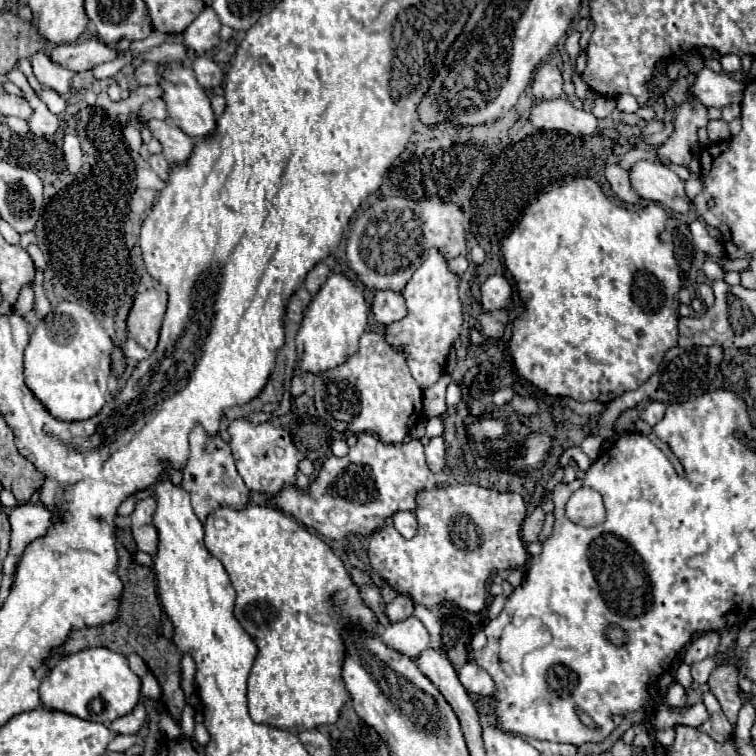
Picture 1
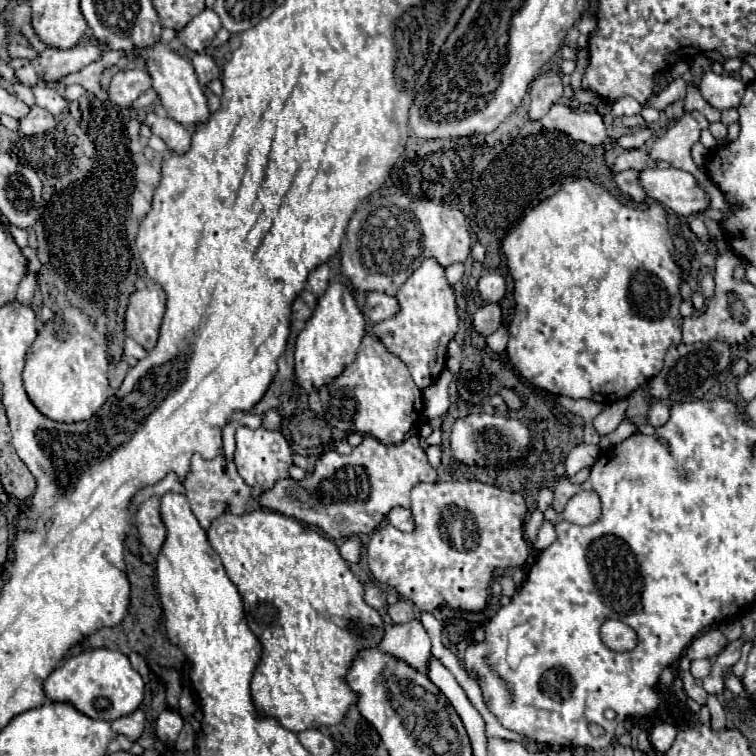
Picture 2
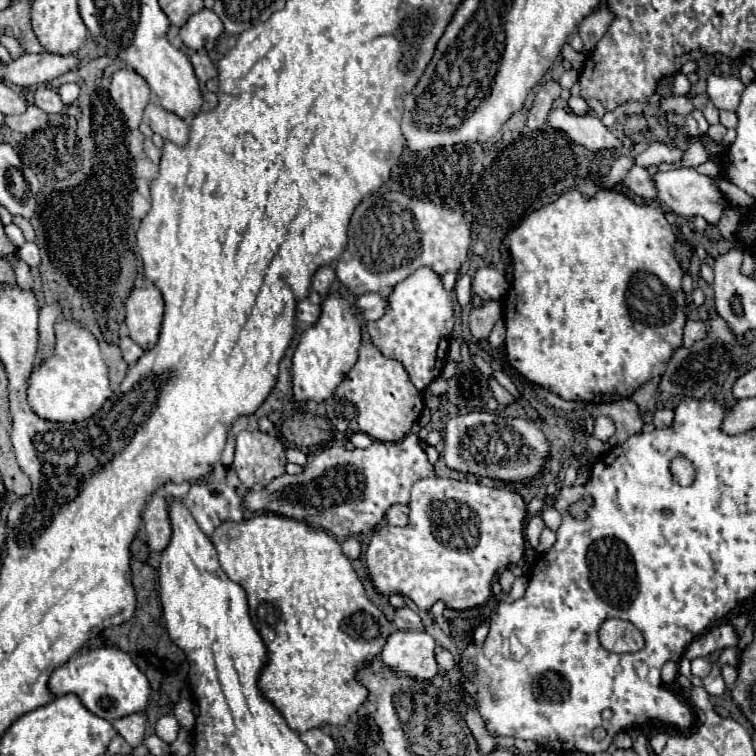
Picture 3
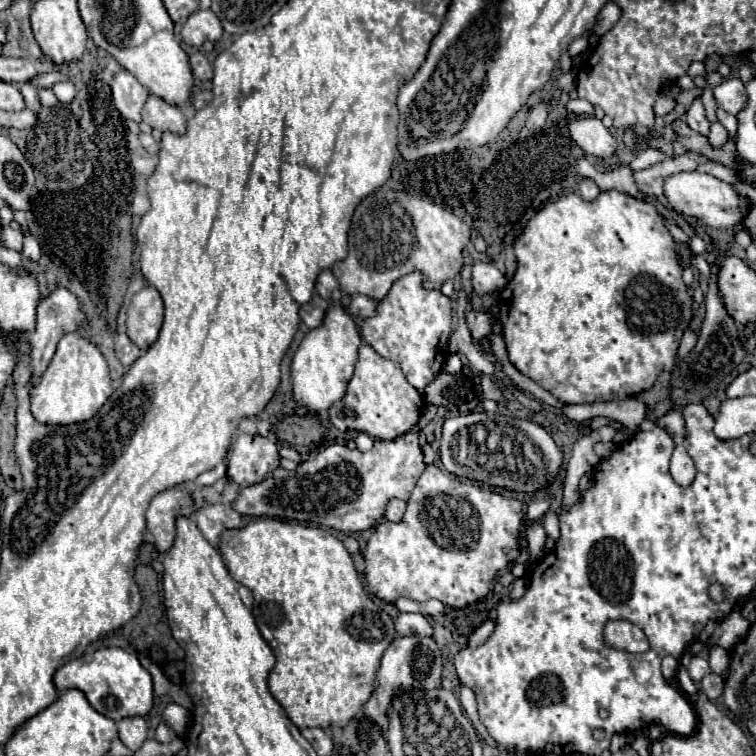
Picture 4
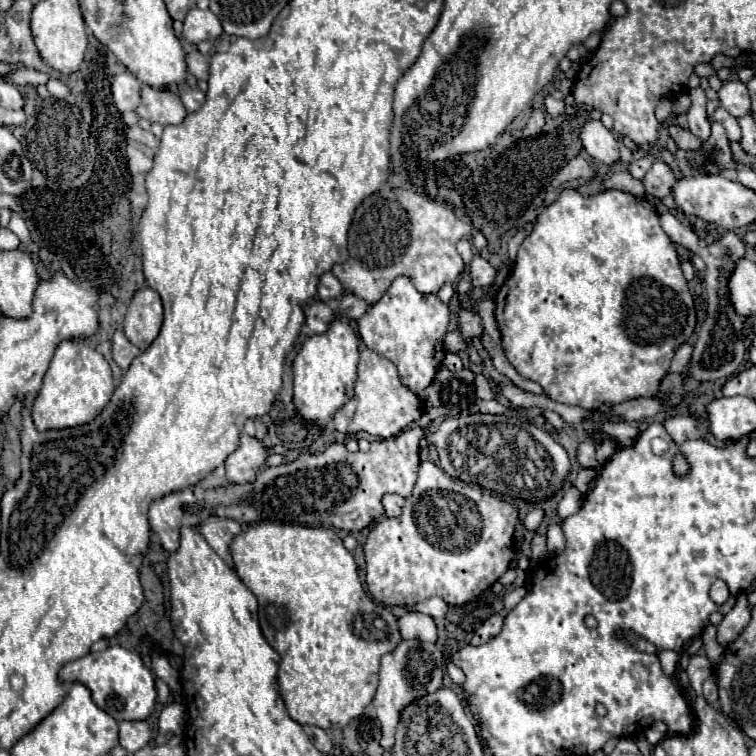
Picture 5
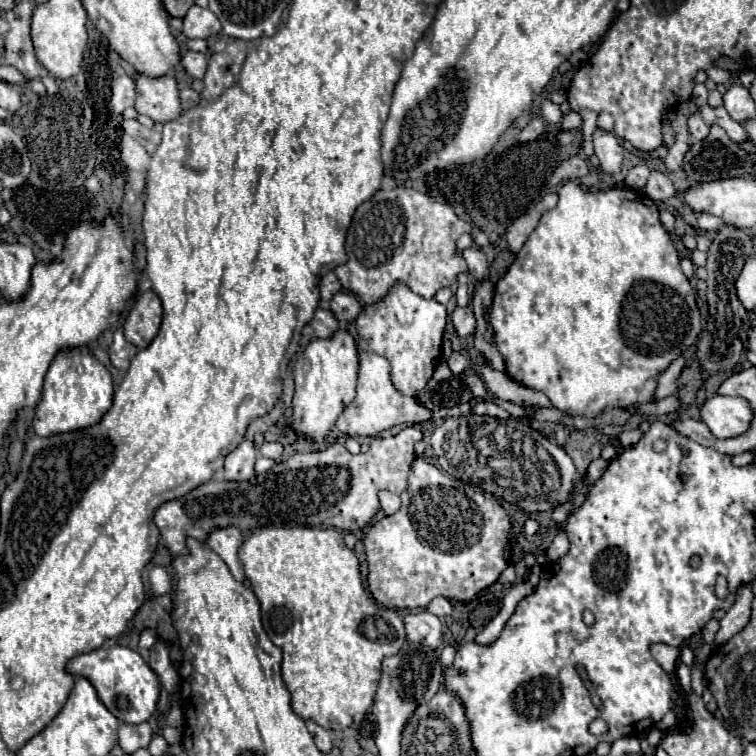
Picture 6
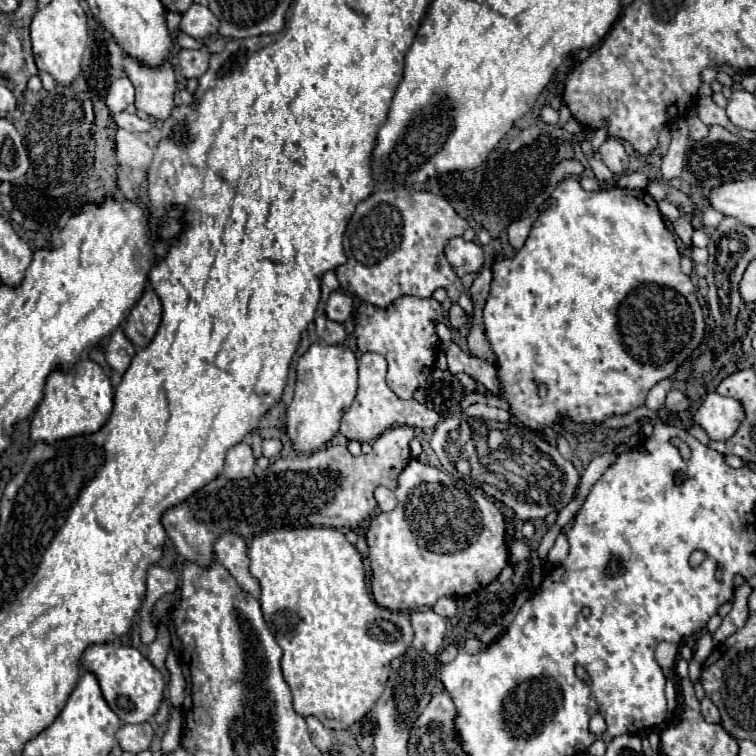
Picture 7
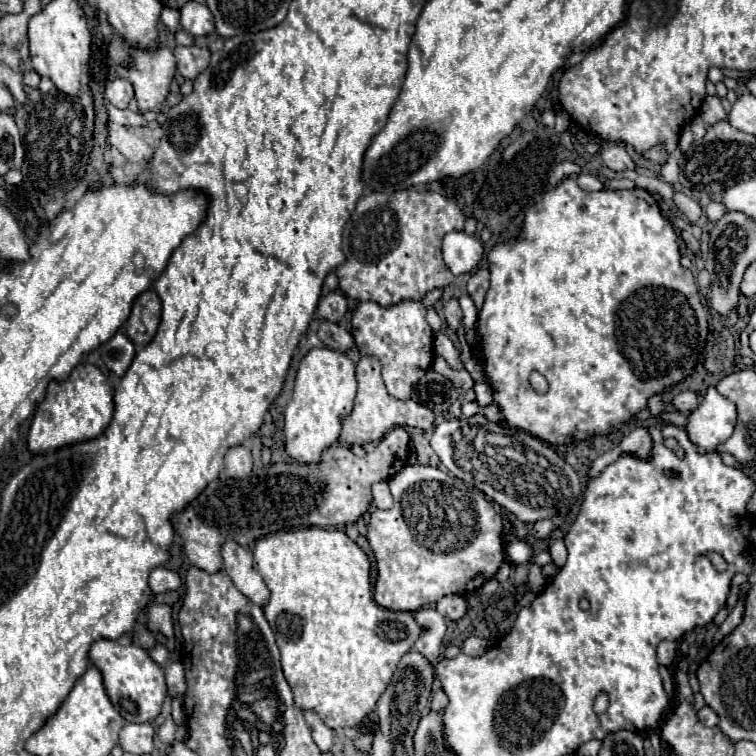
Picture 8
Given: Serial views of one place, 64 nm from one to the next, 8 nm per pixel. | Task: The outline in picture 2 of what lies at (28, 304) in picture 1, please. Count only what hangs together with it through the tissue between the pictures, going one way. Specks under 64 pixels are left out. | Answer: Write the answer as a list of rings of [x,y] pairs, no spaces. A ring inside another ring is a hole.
[[[26,270],[24,278],[20,280],[20,286],[18,286],[18,294],[16,294],[18,302],[30,304],[32,296],[34,296],[34,290],[36,290],[36,274],[30,272],[30,270]]]

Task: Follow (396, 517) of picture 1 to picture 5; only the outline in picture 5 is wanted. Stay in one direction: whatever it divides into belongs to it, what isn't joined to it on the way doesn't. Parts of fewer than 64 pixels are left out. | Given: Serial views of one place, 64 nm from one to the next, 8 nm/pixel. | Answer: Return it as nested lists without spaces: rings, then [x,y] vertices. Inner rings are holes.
[[[386,494],[382,498],[382,506],[386,510],[386,516],[394,518],[394,516],[400,516],[402,512],[402,506],[404,506],[404,498],[402,496],[396,496],[396,494]]]

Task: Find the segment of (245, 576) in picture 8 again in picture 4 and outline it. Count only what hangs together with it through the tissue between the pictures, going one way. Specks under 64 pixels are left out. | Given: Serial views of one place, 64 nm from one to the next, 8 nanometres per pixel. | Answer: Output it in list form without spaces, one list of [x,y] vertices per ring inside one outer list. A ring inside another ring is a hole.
[[[222,478],[218,484],[192,492],[194,498],[194,522],[198,524],[204,538],[220,550],[220,536],[224,530],[240,528],[242,518],[238,512],[232,510],[232,502],[238,494],[240,486],[234,480]]]

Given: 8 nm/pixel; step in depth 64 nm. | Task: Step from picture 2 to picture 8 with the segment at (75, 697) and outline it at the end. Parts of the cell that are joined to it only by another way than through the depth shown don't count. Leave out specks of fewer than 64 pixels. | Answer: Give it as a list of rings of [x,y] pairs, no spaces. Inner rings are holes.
[[[102,638],[92,644],[90,660],[104,676],[106,692],[114,704],[114,708],[120,712],[120,716],[128,722],[154,722],[160,714],[162,702],[168,694],[164,670],[150,658],[150,654],[134,644],[122,646],[116,640]]]

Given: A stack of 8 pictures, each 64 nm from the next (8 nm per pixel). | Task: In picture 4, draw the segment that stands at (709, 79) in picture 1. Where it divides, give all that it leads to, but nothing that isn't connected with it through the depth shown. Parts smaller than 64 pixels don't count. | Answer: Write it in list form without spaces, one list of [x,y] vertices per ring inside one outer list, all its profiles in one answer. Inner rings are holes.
[[[728,78],[720,86],[714,88],[714,98],[718,102],[718,108],[736,116],[746,106],[746,88],[742,80]]]

